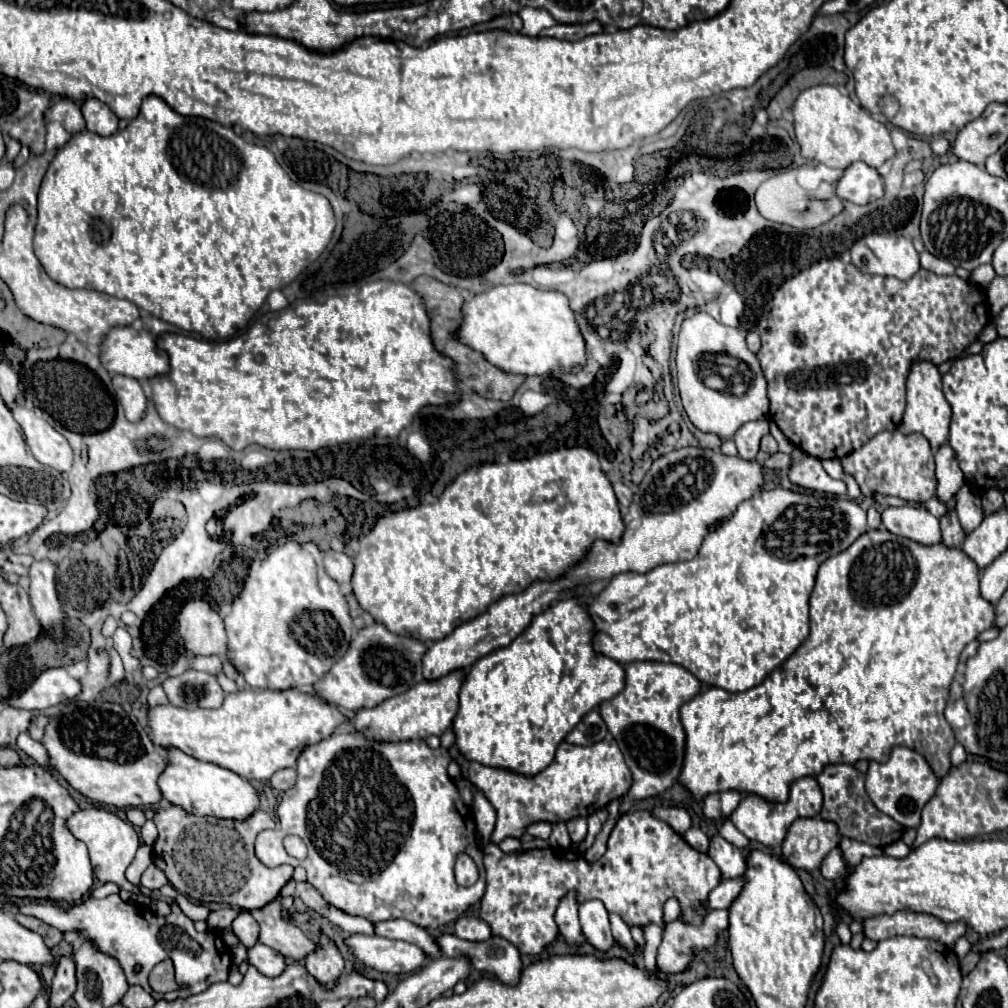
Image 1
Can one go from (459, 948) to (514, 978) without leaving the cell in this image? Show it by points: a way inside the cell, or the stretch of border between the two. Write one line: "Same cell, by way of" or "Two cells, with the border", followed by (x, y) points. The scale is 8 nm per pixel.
Same cell, by way of (511, 972)

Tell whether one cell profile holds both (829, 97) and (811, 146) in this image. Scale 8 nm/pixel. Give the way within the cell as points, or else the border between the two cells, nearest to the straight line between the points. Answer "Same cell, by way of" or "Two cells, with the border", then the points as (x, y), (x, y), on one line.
Same cell, by way of (819, 142)

